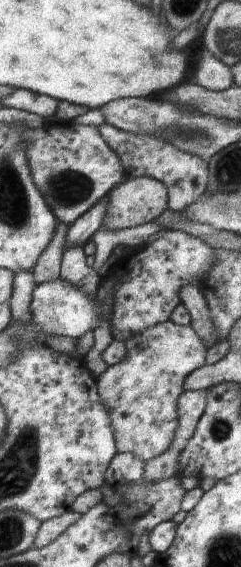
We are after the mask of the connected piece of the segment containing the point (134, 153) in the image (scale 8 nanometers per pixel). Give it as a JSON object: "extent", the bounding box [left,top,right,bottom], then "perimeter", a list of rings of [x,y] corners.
{"extent":[100,123,209,213],"perimeter":[[[106,123],[100,126],[100,132],[102,139],[105,139],[120,156],[126,177],[148,176],[165,184],[169,192],[169,209],[174,213],[184,211],[190,203],[194,203],[202,193],[206,192],[209,165],[204,160],[188,155],[152,135],[134,135],[134,133],[122,131],[121,128]]]}

